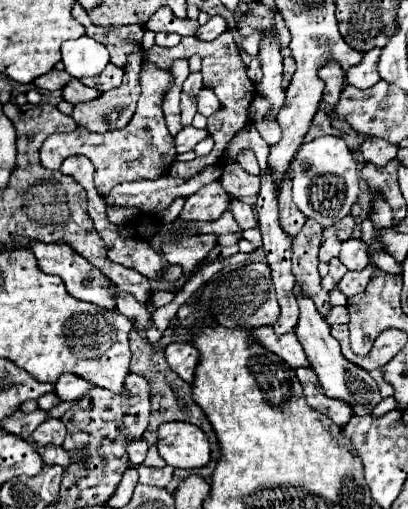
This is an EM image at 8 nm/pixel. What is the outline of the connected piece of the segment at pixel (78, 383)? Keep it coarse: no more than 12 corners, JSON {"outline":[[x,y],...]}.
{"outline":[[63,374],[55,384],[55,394],[71,402],[85,396],[93,384]]}

